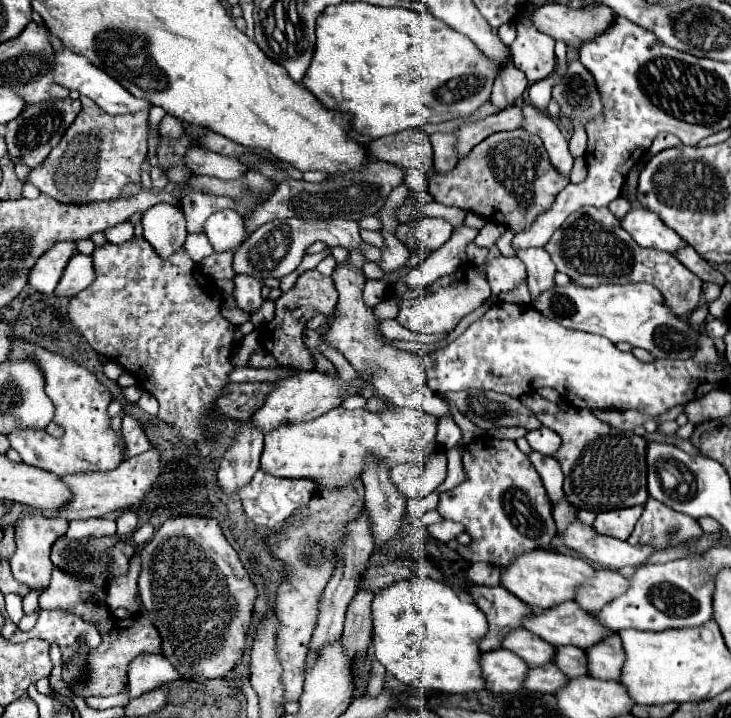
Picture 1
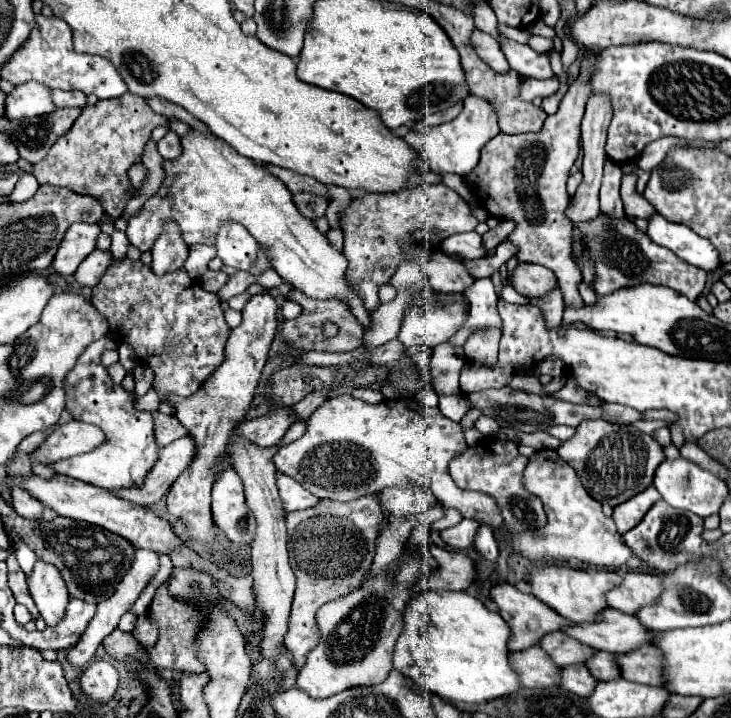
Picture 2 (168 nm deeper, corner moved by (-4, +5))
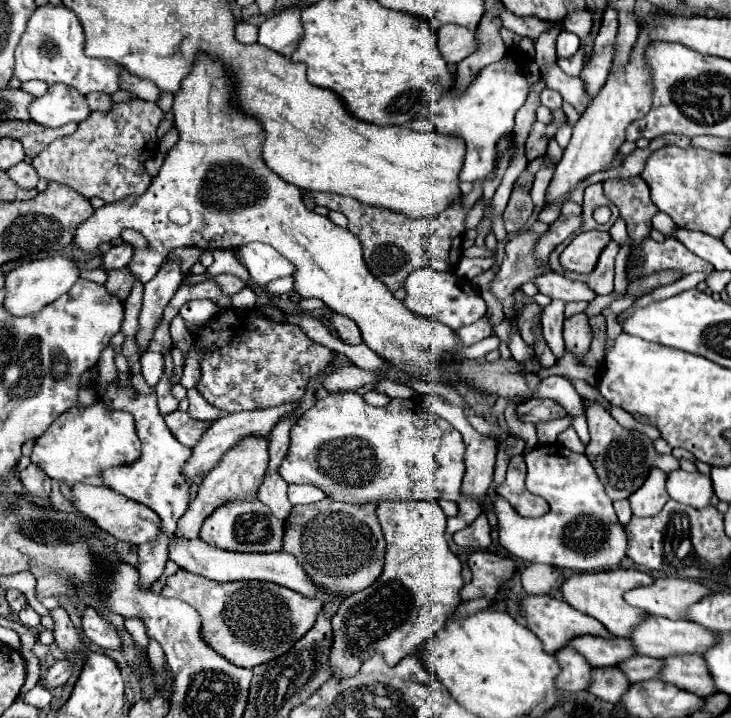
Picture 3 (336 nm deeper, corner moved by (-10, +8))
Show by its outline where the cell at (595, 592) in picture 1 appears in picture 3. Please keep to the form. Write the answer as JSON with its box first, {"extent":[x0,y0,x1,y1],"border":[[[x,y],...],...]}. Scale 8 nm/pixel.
{"extent":[624,577,708,619],"border":[[[658,577],[648,587],[636,587],[624,593],[624,599],[644,609],[650,615],[660,615],[668,619],[680,619],[686,607],[700,601],[700,597],[708,595],[702,583],[694,579],[680,579],[680,577]]]}

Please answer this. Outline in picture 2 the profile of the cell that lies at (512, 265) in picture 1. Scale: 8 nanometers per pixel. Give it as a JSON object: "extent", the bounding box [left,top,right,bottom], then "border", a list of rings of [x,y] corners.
{"extent":[512,264,558,298],"border":[[[518,264],[512,276],[512,284],[516,292],[528,298],[540,298],[546,290],[554,290],[558,286],[556,276],[538,264]]]}

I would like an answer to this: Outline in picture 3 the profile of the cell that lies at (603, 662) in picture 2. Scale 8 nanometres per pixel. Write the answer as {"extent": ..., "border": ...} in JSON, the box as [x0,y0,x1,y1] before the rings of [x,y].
{"extent":[618,655,660,681],"border":[[[634,655],[626,661],[622,661],[618,665],[618,669],[622,669],[622,673],[632,681],[646,681],[646,679],[654,679],[656,671],[660,671],[660,659],[652,659],[652,657],[644,657],[644,655]]]}

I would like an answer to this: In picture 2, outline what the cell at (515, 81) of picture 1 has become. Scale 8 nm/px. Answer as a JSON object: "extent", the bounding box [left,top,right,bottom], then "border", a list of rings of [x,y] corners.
{"extent":[470,30,510,72],"border":[[[474,30],[472,38],[470,38],[472,46],[474,46],[474,52],[496,72],[508,72],[510,66],[506,62],[506,56],[502,54],[500,46],[498,46],[498,40],[494,40],[490,34],[482,32],[482,30]]]}

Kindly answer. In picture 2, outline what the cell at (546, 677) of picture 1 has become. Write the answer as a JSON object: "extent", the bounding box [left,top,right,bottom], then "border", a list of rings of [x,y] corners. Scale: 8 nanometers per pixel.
{"extent":[560,664,598,698],"border":[[[574,664],[574,666],[562,668],[560,688],[586,698],[586,696],[590,696],[590,690],[594,690],[594,684],[598,684],[598,680],[586,670],[584,664]]]}

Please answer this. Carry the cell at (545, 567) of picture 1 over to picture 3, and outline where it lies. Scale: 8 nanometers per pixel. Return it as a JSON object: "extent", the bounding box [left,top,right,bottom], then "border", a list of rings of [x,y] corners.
{"extent":[562,569,652,637],"border":[[[614,569],[614,571],[600,571],[600,573],[574,573],[570,575],[562,587],[562,599],[572,605],[574,609],[578,609],[580,613],[586,613],[594,619],[598,619],[612,635],[616,637],[628,637],[628,631],[632,631],[632,623],[640,621],[640,615],[644,611],[628,605],[622,595],[624,591],[632,589],[632,587],[640,587],[640,585],[648,585],[652,583],[652,577],[644,571],[638,569]]]}

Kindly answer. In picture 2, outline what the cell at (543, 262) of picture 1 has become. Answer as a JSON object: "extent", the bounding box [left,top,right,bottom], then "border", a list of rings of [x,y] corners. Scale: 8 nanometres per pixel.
{"extent":[532,288,564,328],"border":[[[560,288],[548,292],[542,298],[534,298],[532,304],[536,304],[542,310],[542,316],[546,318],[546,326],[550,326],[550,328],[560,326],[562,314],[564,314],[564,300],[562,300]]]}

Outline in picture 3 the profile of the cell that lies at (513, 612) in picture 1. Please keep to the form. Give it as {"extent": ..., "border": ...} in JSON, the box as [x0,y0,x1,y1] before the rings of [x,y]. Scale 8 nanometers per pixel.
{"extent":[520,595,610,653],"border":[[[526,595],[520,603],[520,611],[528,623],[528,629],[542,641],[542,647],[546,653],[556,653],[562,645],[568,643],[568,639],[572,639],[576,635],[588,633],[588,635],[610,637],[610,633],[606,631],[606,627],[600,621],[576,611],[574,607],[570,607],[568,603],[564,603],[562,599],[556,599],[552,595]]]}

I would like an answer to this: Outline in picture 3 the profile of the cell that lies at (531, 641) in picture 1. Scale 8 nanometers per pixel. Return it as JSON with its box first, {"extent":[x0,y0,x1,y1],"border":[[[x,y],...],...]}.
{"extent":[568,635,636,667],"border":[[[578,635],[568,643],[576,649],[592,667],[614,667],[620,659],[628,659],[628,655],[636,655],[632,647],[628,647],[628,639],[622,637],[594,637],[594,635]]]}

